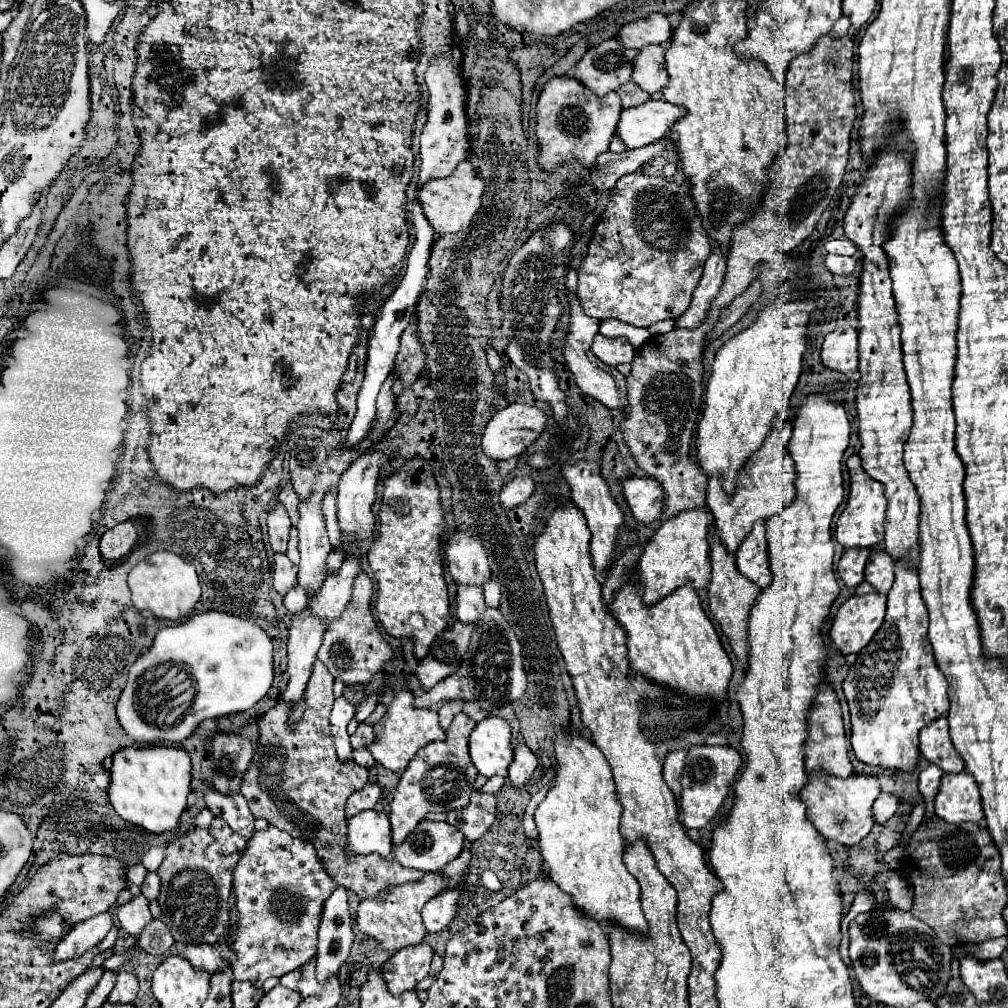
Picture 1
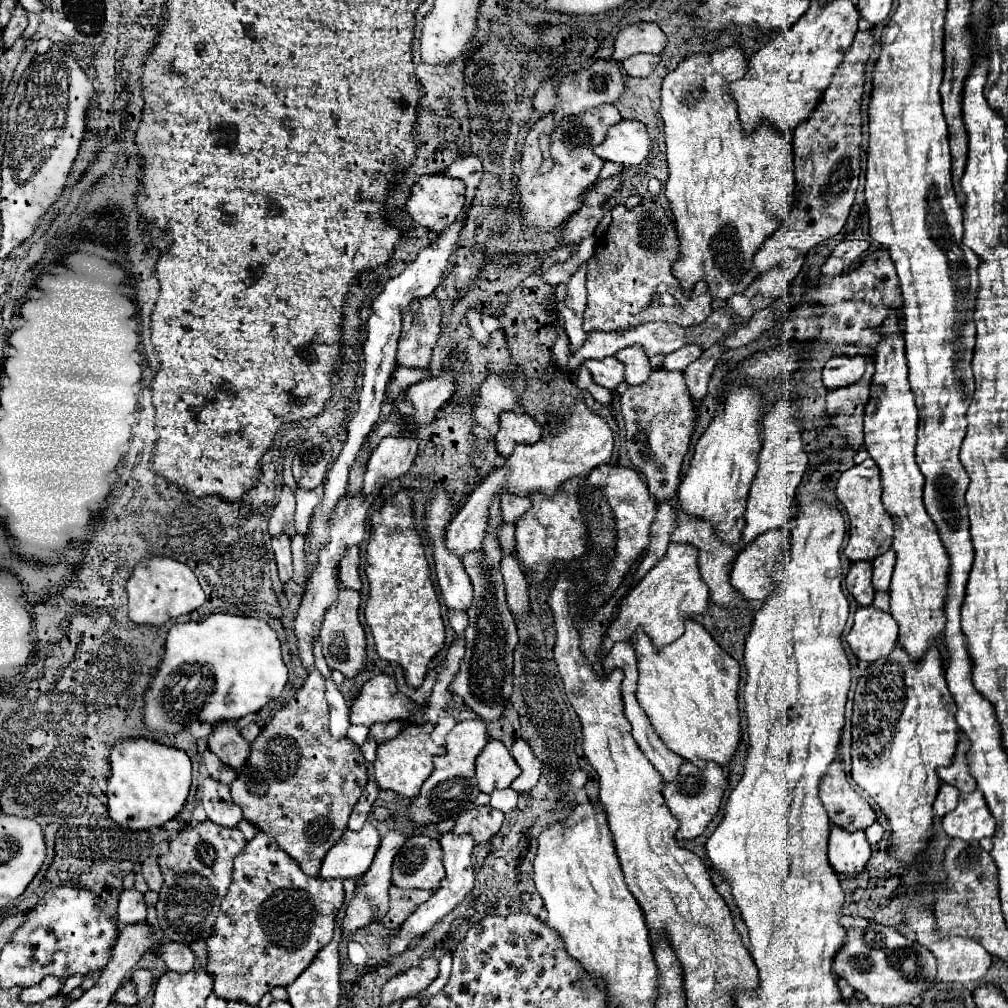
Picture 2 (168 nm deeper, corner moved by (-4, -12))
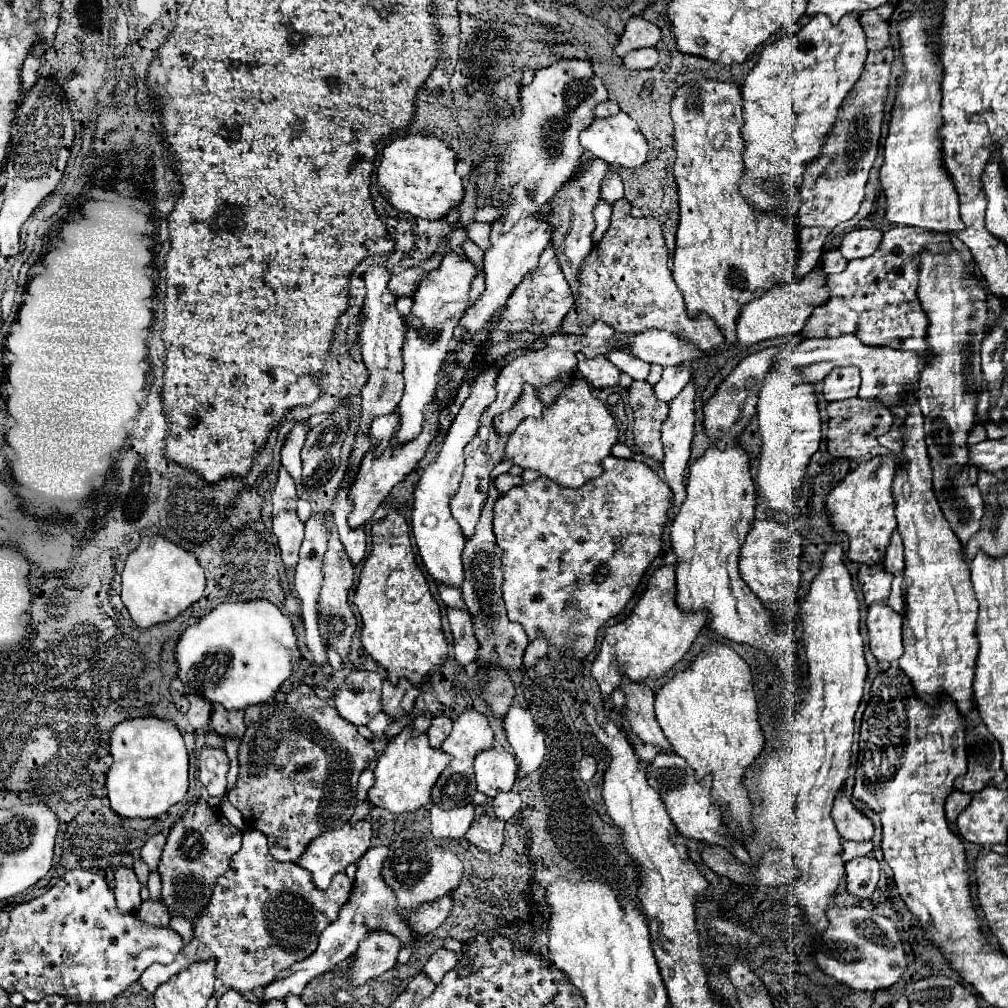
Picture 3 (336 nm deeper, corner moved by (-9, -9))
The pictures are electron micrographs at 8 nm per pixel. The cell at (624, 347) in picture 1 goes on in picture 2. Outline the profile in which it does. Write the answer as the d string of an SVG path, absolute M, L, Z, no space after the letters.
M607 356L605 360L585 360L583 366L591 372L593 382L599 386L605 386L609 390L615 390L625 378L623 378L623 364L615 356Z

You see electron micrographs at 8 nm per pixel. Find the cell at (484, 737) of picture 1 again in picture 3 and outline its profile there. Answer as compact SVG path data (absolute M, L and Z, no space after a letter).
M496 747L478 753L474 763L478 791L494 797L496 791L510 791L516 781L518 765L508 751L498 751Z

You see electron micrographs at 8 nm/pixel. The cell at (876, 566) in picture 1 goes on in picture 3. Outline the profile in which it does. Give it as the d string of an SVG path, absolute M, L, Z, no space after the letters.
M894 531L892 541L888 545L886 559L884 559L884 569L890 575L900 575L902 569L904 569L904 547L902 547L902 539L900 539L898 531Z

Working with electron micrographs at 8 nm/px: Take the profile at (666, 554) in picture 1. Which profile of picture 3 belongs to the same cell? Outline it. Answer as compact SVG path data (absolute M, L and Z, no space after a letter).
M664 565L654 571L654 575L648 579L648 587L636 599L632 613L606 629L600 653L592 663L592 675L600 685L602 697L608 697L620 685L622 673L626 673L632 681L646 681L650 677L648 673L654 673L654 677L664 677L668 669L684 659L692 641L706 625L708 613L704 609L684 613L676 605L674 571L676 565Z

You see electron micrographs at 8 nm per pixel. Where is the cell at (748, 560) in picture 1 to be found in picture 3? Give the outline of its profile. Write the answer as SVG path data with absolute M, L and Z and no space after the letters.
M754 519L752 529L746 535L746 545L740 551L740 577L754 591L762 603L772 601L790 601L794 599L800 585L800 553L802 553L800 535L792 533L786 525L766 519Z

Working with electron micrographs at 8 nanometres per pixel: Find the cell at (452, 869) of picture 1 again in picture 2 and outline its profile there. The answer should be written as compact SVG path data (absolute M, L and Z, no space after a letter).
M445 832L445 834L439 834L437 840L439 840L441 850L443 850L443 864L445 864L447 876L441 880L441 888L437 892L433 892L433 896L425 904L421 904L417 908L417 912L413 912L413 916L409 916L409 920L405 920L405 924L399 928L399 934L395 938L391 938L391 942L387 946L391 956L397 956L397 954L405 952L413 938L425 934L435 922L439 922L445 914L449 914L473 888L473 866L471 866L471 850L475 846L473 838L469 834L457 836L453 832Z

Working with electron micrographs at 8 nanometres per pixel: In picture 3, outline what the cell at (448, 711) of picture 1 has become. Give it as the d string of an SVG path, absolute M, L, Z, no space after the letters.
M432 717L430 729L428 729L428 737L430 737L430 745L440 749L442 741L448 737L448 733L452 731L452 719L450 717Z

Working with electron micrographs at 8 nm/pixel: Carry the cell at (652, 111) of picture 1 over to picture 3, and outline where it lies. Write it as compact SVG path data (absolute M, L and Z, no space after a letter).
M618 113L614 117L606 117L606 119L594 119L592 125L588 129L584 129L580 133L582 139L582 147L592 155L598 157L610 165L616 167L640 167L646 161L646 151L648 151L648 143L644 139L644 135L638 129L638 123L628 117L626 113Z

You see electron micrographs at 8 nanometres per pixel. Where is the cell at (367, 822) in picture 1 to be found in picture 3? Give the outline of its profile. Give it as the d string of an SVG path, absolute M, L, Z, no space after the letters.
M358 821L356 825L346 823L344 827L340 827L338 831L332 833L324 833L320 837L316 837L310 847L306 849L306 853L300 857L298 865L308 869L312 873L314 885L318 889L328 889L330 879L338 873L338 871L346 871L348 865L356 863L368 849L370 849L370 841L372 841L372 825L368 821Z

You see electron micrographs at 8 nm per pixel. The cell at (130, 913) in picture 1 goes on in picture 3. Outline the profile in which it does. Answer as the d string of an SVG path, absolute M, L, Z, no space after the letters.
M120 867L116 871L116 885L112 891L116 895L116 903L122 913L136 913L138 911L138 905L142 905L140 889L142 889L142 885L136 879L132 869Z

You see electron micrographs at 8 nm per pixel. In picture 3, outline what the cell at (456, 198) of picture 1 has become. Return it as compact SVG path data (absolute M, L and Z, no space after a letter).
M424 135L396 139L384 149L378 167L378 187L398 211L430 221L444 219L464 197L462 177L456 173L454 151L436 137Z

